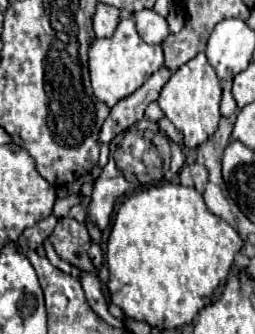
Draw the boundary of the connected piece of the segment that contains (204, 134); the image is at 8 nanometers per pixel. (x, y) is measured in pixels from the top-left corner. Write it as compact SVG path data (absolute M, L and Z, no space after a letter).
M200 52L196 58L186 62L180 70L176 70L170 80L164 84L158 104L166 118L174 122L174 126L184 134L184 142L190 148L196 148L204 144L220 122L220 100L222 100L222 86L220 78L216 76L216 70L208 62L206 54Z

